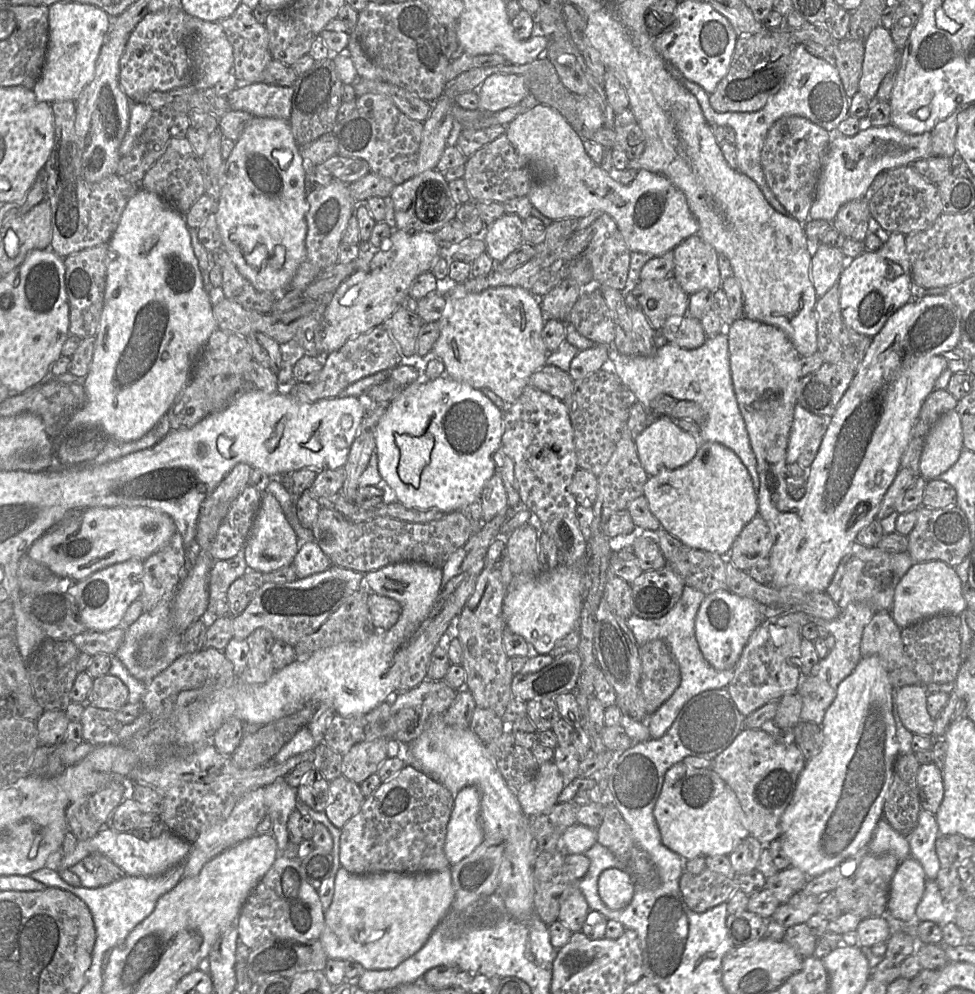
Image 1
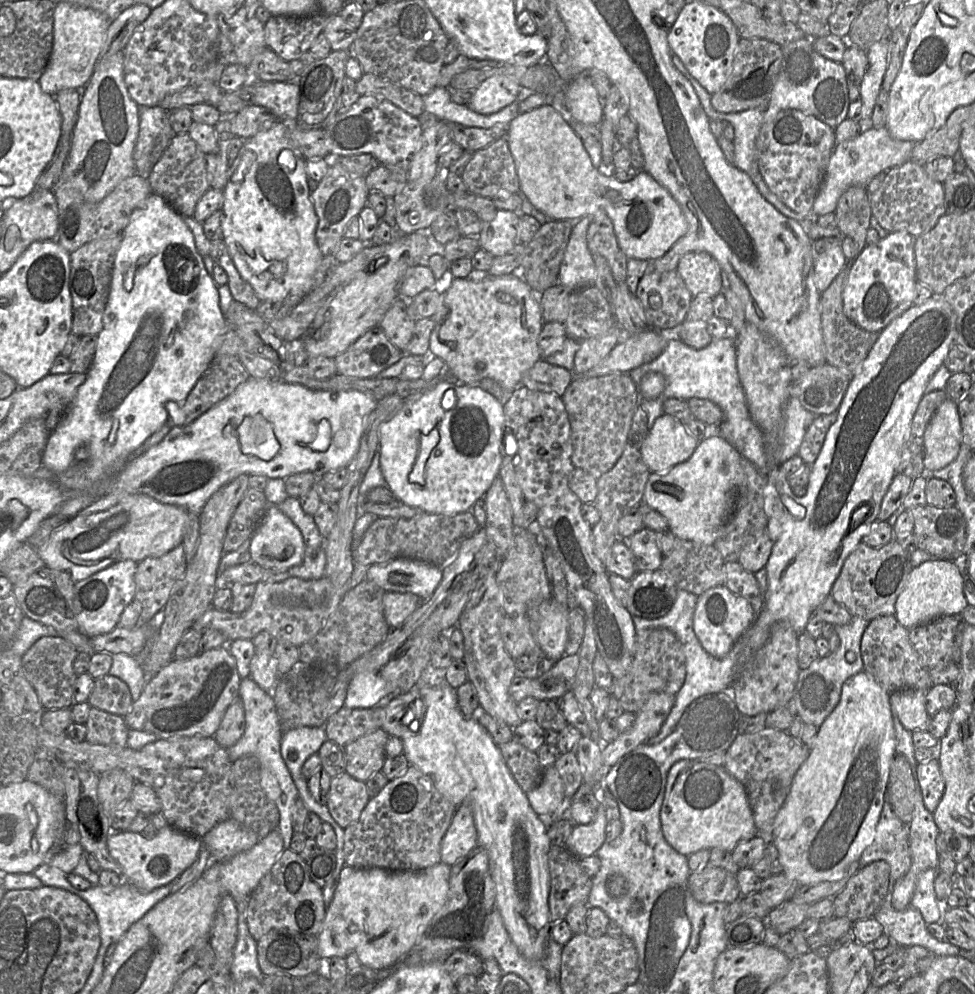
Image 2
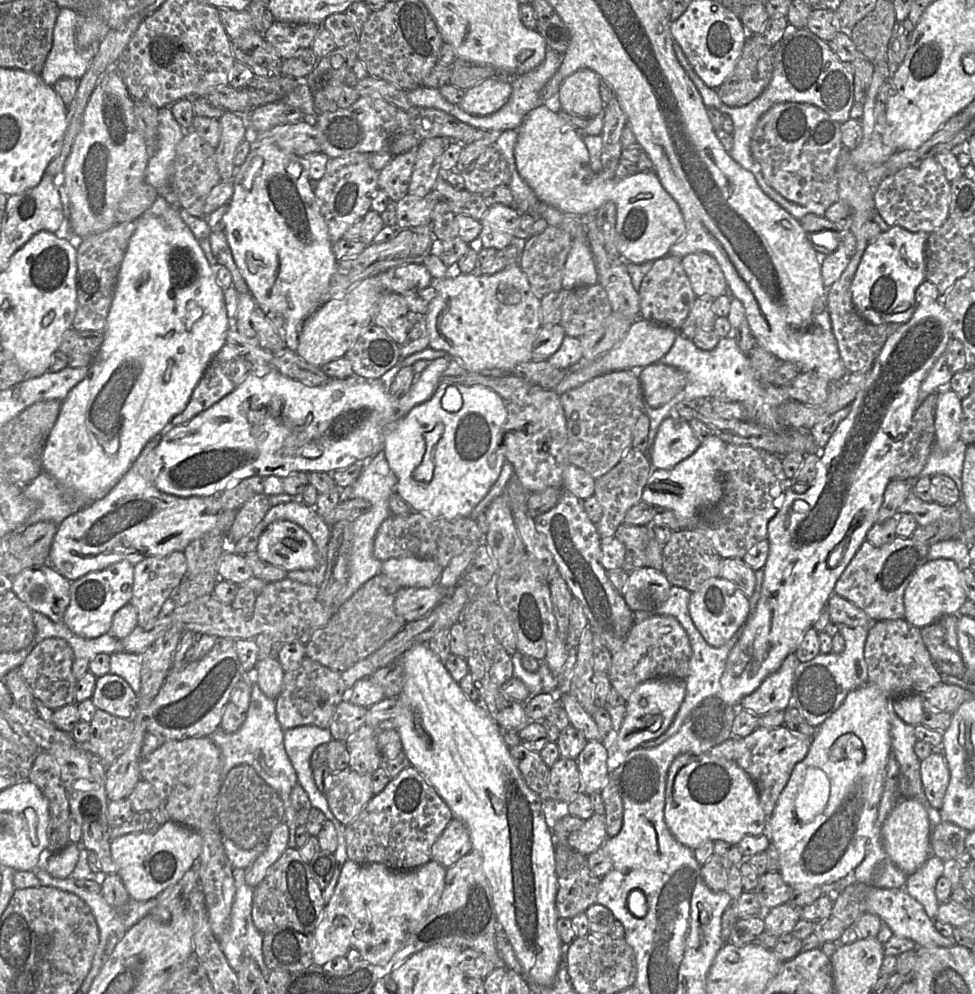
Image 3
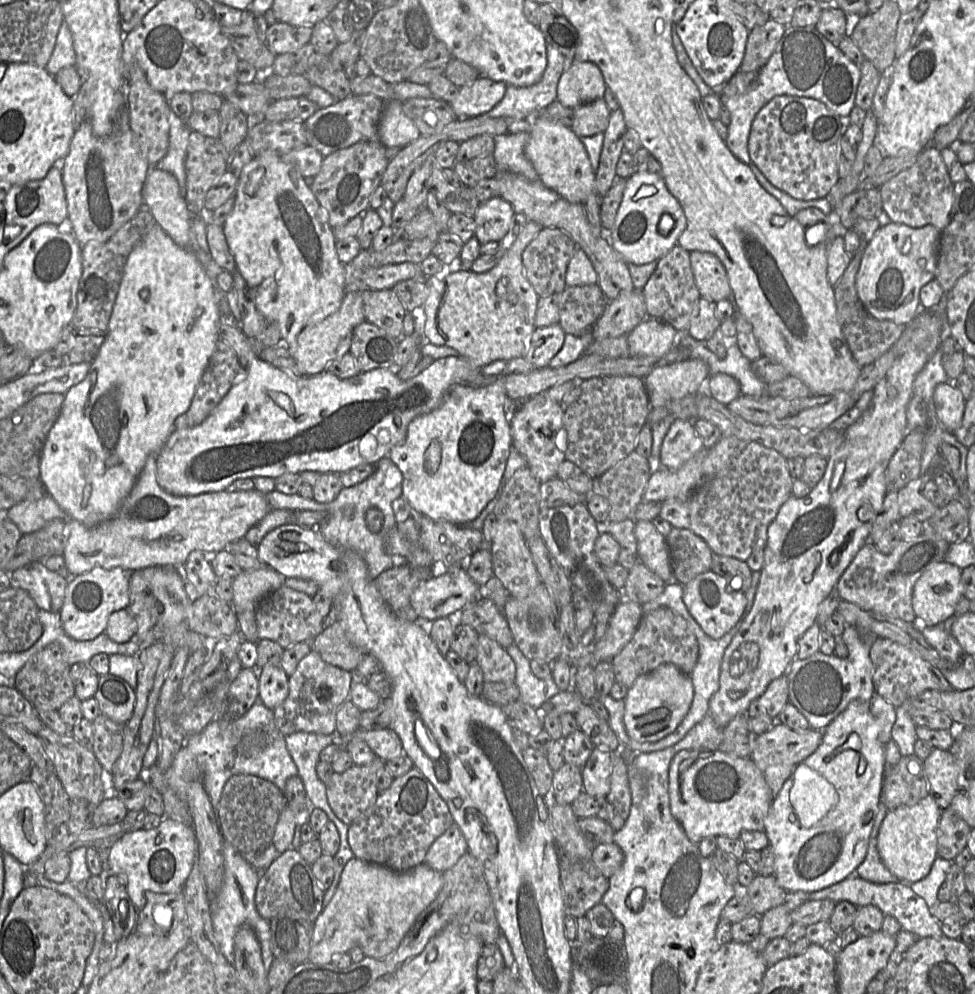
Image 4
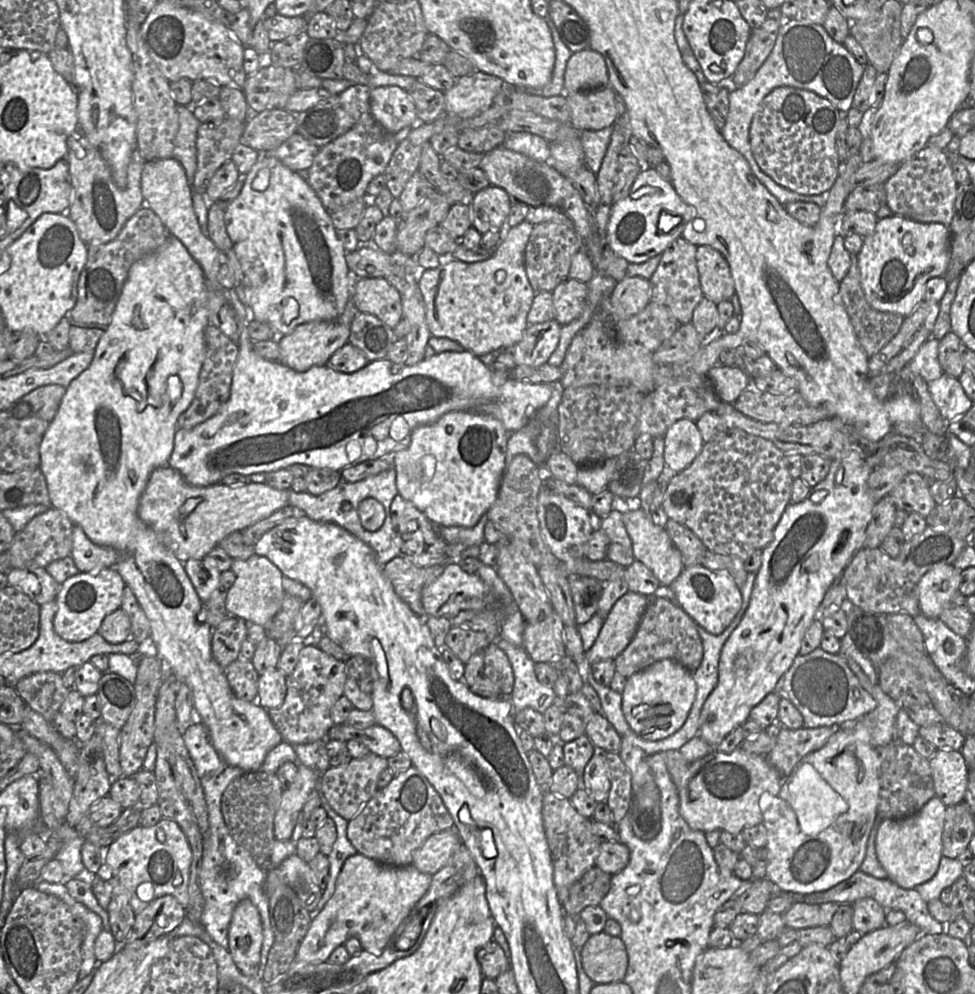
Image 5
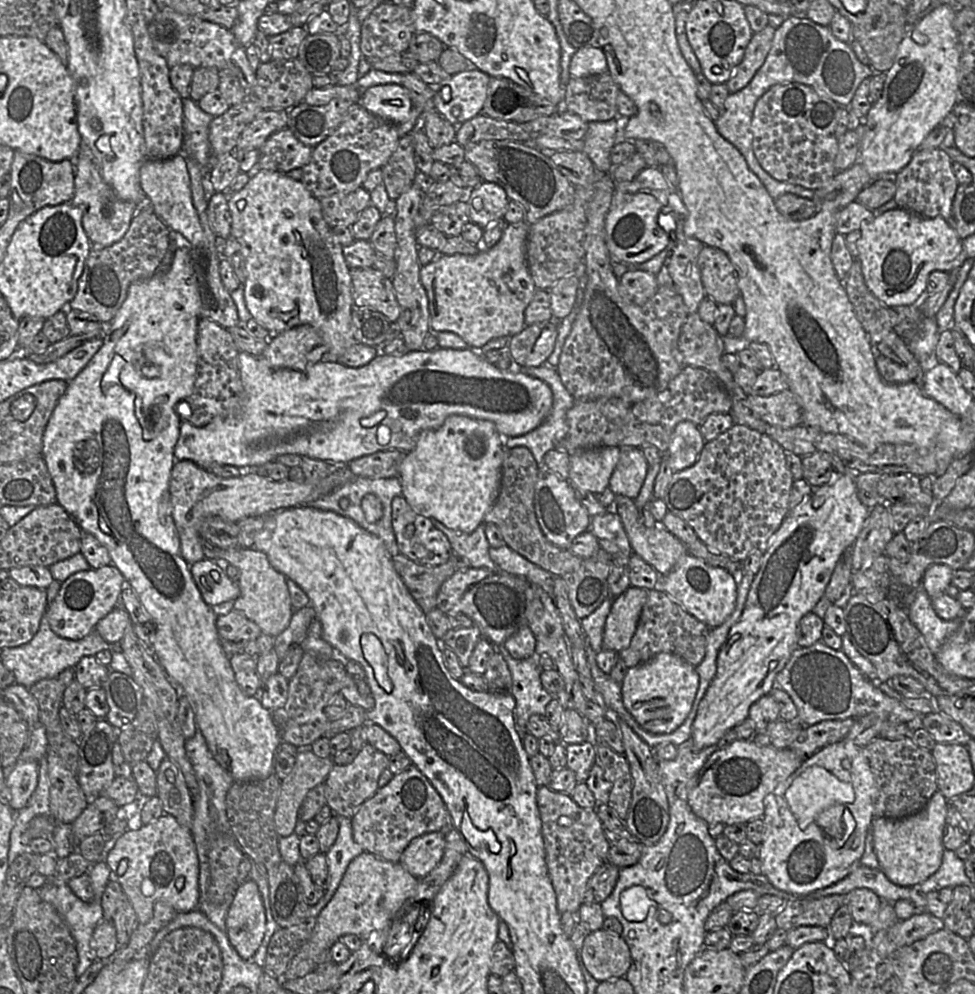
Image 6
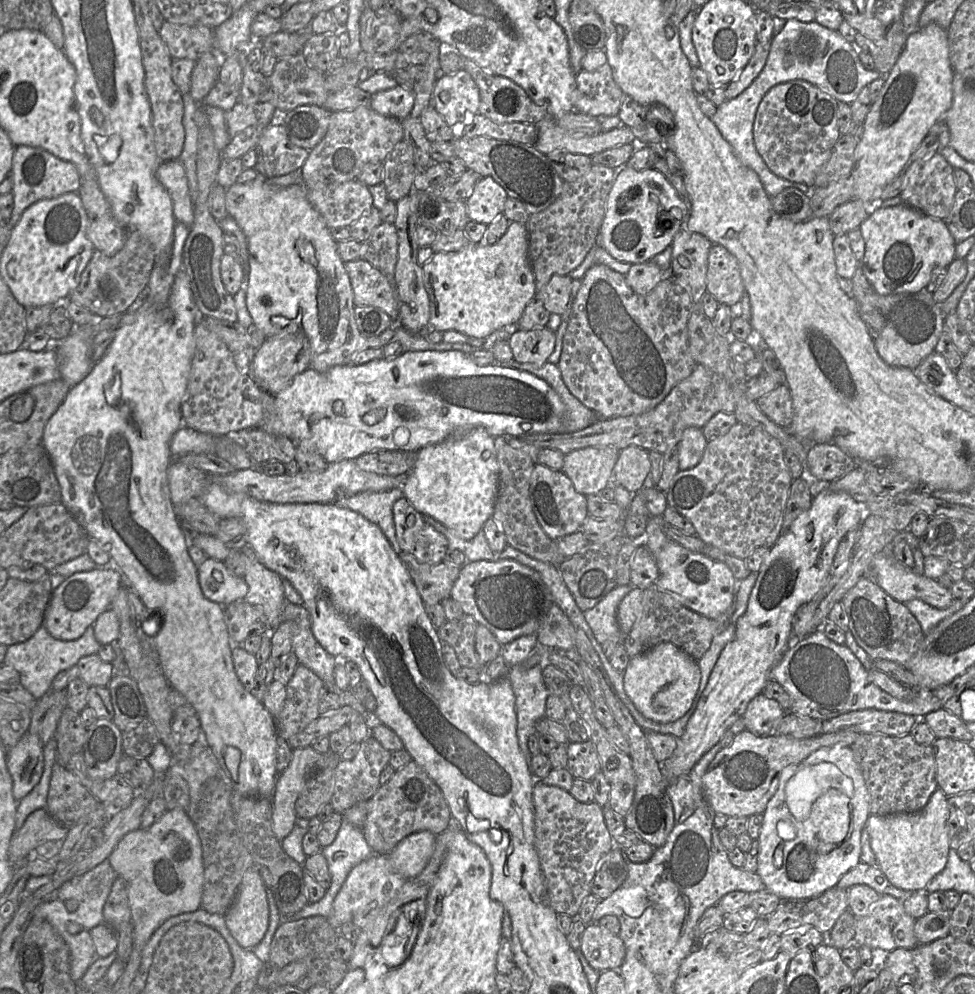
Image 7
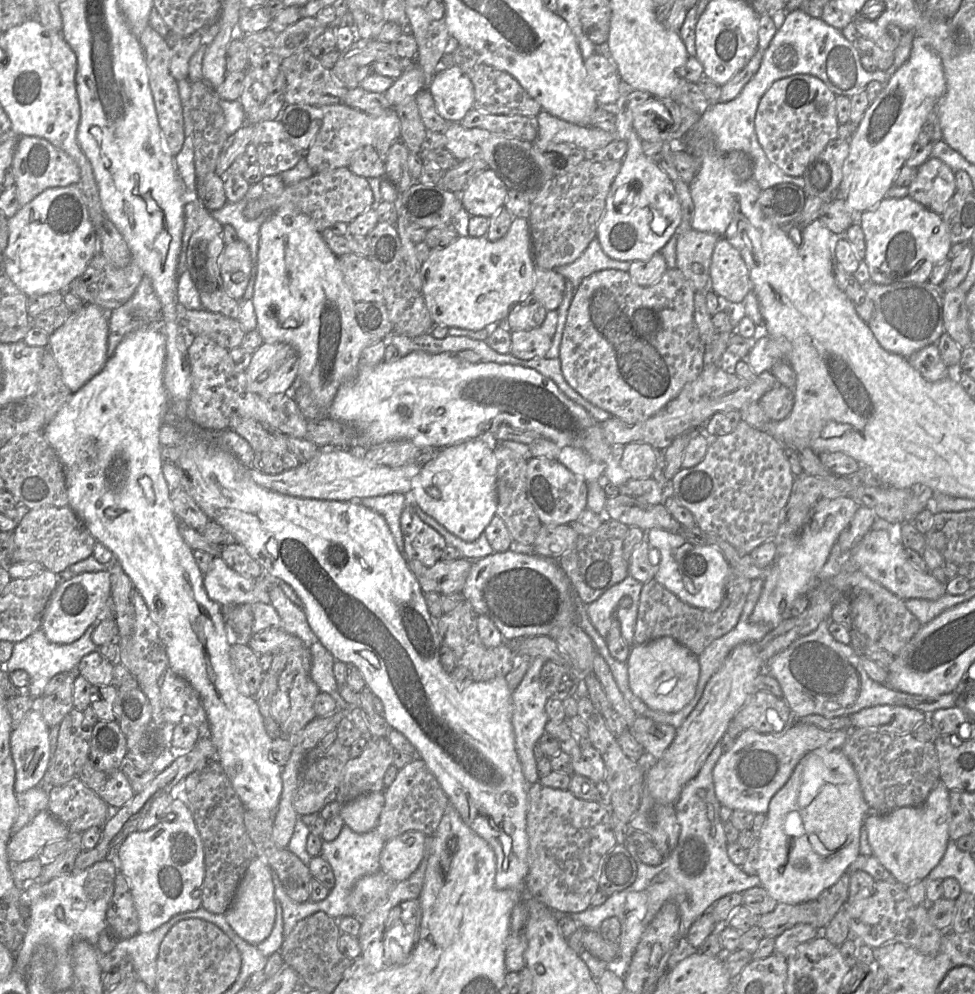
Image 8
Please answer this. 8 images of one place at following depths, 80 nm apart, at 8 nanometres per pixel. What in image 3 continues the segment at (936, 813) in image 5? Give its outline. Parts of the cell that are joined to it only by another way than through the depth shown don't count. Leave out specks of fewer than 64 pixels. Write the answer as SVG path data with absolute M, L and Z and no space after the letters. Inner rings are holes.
M899 798L882 826L882 842L891 861L905 874L915 873L931 855L932 825L929 814L919 800Z

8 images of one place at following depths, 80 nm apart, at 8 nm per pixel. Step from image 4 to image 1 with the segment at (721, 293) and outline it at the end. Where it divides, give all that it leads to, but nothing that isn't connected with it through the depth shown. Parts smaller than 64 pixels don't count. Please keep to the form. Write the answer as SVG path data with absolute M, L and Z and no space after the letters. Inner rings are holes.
M692 235L673 249L672 276L688 295L721 288L718 253L699 235Z

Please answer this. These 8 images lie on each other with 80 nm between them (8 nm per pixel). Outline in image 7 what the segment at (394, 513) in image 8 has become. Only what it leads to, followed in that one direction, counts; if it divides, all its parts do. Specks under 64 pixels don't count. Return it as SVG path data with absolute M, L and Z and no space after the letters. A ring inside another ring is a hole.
M394 488L382 492L366 491L346 497L345 499L339 498L333 503L343 505L378 525L389 540L394 551L399 555L402 553L402 550L396 538L393 505L403 496L402 488Z

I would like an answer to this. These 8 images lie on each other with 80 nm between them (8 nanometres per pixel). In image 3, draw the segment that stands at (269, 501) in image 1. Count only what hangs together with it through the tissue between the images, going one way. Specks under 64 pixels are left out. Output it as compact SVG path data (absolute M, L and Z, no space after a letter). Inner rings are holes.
M276 520L268 525L255 552L261 560L286 572L310 570L319 564L319 551L311 536L288 520Z

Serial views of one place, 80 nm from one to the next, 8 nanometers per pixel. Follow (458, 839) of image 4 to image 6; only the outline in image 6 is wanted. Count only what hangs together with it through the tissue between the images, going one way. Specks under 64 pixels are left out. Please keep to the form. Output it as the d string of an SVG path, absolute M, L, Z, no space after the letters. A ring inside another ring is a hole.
M428 832L410 841L403 851L399 863L415 878L428 875L442 859L445 834Z

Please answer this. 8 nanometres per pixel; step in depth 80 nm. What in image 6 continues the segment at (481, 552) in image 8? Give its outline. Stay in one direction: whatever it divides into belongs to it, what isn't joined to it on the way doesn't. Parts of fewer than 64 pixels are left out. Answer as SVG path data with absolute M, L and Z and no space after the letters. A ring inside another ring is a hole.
M435 519L431 520L432 524L447 537L453 553L466 558L470 567L501 570L489 556L490 545L485 535L485 521L472 533L465 533L446 528Z

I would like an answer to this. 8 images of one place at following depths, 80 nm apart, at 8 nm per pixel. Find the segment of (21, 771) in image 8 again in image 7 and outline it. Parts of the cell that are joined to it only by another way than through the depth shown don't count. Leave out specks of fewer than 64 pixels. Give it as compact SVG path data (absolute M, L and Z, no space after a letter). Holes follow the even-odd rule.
M26 733L7 751L7 767L13 780L13 796L17 801L26 797L39 783L44 770L44 744L35 734Z

